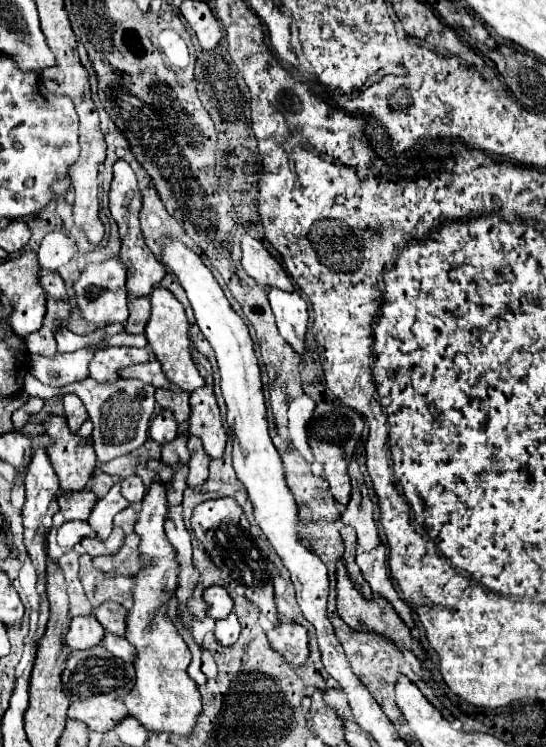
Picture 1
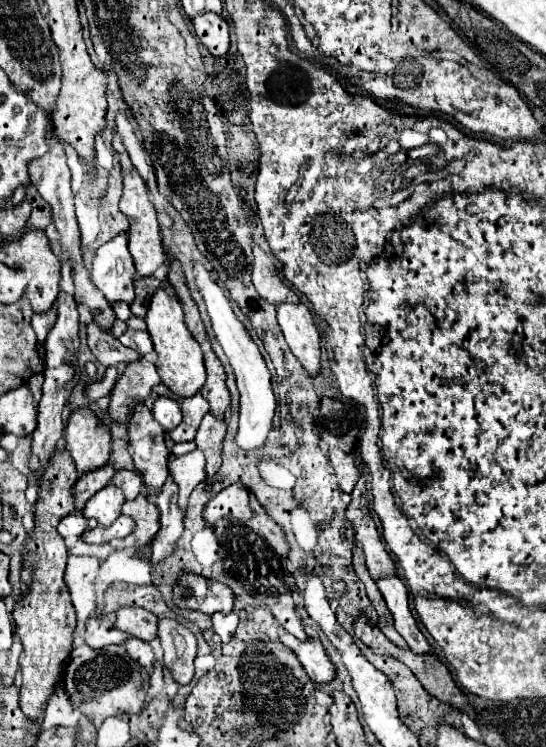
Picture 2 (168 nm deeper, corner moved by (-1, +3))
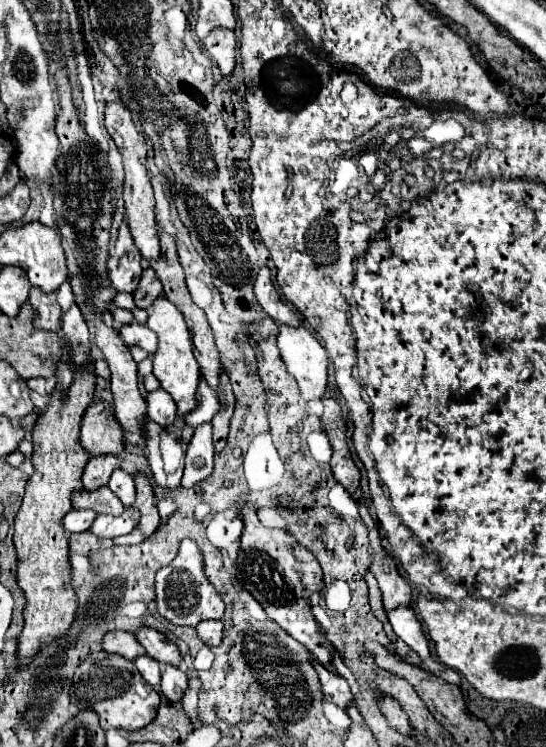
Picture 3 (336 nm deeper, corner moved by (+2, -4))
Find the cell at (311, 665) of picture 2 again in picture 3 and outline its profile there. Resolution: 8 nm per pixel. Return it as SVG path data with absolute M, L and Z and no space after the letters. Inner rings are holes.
M315 663L319 679L321 679L321 689L325 695L325 701L339 705L341 709L347 709L353 703L353 695L349 691L349 685L343 677L327 671L321 663Z

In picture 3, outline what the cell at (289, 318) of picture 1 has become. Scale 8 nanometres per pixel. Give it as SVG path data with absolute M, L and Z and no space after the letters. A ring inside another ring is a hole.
M279 325L277 347L279 347L281 359L283 359L285 367L287 367L287 371L295 377L303 399L305 399L305 401L321 399L323 393L325 393L325 387L327 387L327 365L329 365L329 361L327 361L325 349L323 349L321 343L313 337L313 333L309 333L305 327L293 329L293 327L289 327L289 325Z

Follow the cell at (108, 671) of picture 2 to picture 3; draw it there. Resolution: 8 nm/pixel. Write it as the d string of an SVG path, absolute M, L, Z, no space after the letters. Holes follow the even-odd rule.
M97 651L97 653L91 653L81 663L81 667L77 667L73 677L73 687L71 687L71 701L79 705L79 709L97 711L101 719L101 729L105 731L109 729L137 731L149 725L157 715L159 693L155 689L159 687L159 681L161 681L161 667L159 663L155 663L155 659L149 659L149 655L137 657L133 663L121 655Z

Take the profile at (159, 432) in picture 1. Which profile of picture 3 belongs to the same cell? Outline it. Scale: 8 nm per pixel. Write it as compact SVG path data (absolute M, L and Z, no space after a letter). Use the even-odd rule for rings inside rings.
M163 389L147 393L145 401L147 401L147 415L149 415L149 419L159 423L161 427L171 427L173 425L173 421L177 417L175 403Z

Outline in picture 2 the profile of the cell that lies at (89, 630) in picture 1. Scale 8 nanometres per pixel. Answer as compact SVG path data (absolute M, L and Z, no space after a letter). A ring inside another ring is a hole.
M102 614L102 616L92 616L86 620L84 628L84 642L92 648L104 648L110 644L122 644L124 638L128 638L124 632L114 628L114 614Z

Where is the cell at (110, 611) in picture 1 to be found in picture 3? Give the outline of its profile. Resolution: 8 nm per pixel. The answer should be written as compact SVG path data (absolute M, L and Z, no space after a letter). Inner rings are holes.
M143 627L139 629L137 633L137 639L139 643L145 647L145 651L149 653L149 657L153 657L155 661L159 663L165 663L165 665L173 665L173 667L179 667L183 657L177 649L177 645L173 641L169 641L163 633L159 633L157 629L151 629L151 627Z

